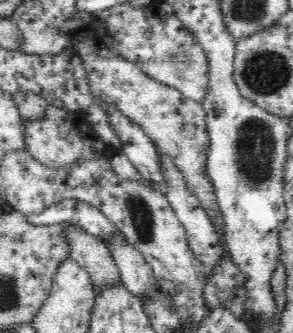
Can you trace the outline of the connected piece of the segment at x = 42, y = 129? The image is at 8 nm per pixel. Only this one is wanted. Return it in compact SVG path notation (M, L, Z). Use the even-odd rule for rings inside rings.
M48 104L44 115L34 121L24 122L24 134L28 151L36 161L48 169L68 169L80 159L102 158L106 150L106 143L94 134L89 126L88 115L85 110L70 111Z

